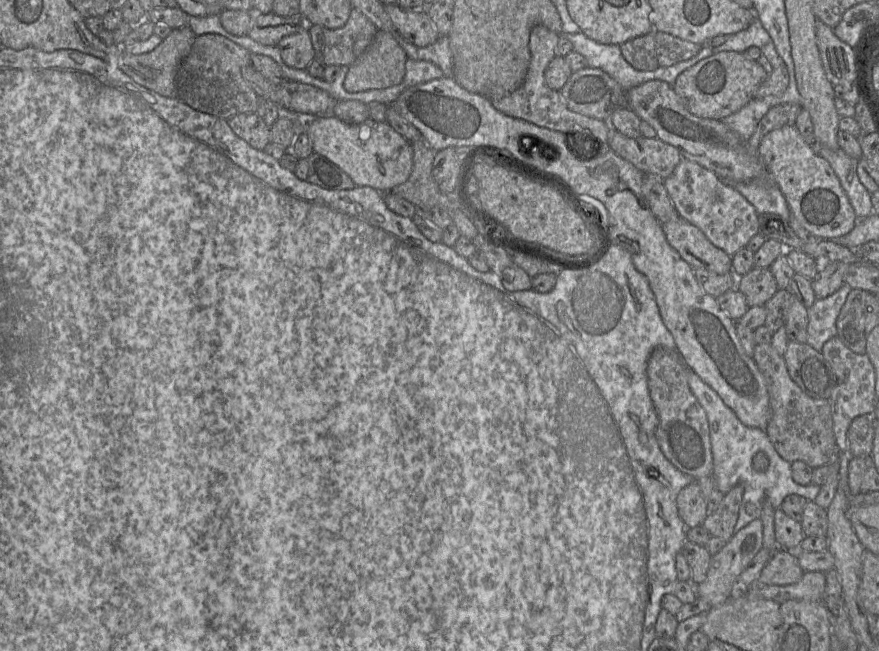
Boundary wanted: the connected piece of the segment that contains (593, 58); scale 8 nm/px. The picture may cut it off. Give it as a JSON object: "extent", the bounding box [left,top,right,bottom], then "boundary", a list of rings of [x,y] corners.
{"extent":[560,32,713,90],"boundary":[[[583,32],[579,33],[567,33],[567,34],[560,34],[565,36],[573,45],[573,51],[581,54],[587,63],[587,67],[590,68],[598,68],[605,73],[607,73],[610,77],[612,77],[619,85],[622,86],[624,90],[629,90],[633,87],[636,87],[642,83],[651,80],[660,80],[664,81],[671,86],[674,85],[678,75],[685,71],[686,69],[694,66],[700,60],[710,57],[713,55],[713,49],[708,46],[702,46],[699,53],[682,62],[679,62],[675,65],[669,67],[661,67],[659,66],[654,71],[639,71],[634,69],[623,57],[620,49],[620,45],[616,44],[601,44],[598,43],[590,38],[588,38]]]}

